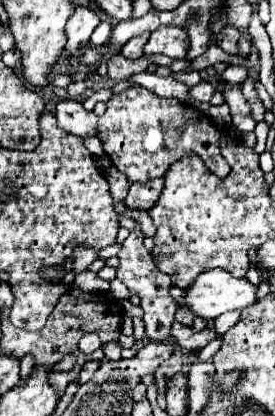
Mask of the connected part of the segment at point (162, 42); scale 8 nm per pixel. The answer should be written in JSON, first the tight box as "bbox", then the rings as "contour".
{"bbox":[143,26,189,60],"contour":[[[159,26],[143,46],[145,54],[165,54],[173,60],[185,58],[189,50],[189,34],[185,26]]]}

